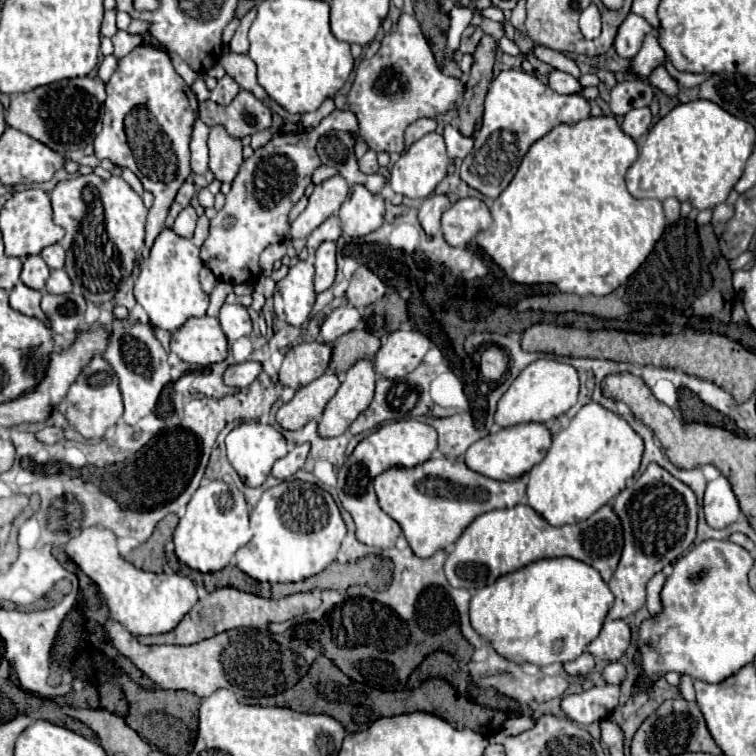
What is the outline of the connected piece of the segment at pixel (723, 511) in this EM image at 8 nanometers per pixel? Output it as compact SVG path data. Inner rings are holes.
M718 477L706 485L702 507L706 523L712 529L724 529L732 525L740 515L736 495L726 477Z

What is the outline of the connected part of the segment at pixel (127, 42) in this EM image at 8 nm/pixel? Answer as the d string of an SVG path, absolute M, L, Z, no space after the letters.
M116 31L116 35L112 35L112 41L114 41L114 57L116 59L126 57L136 45L140 45L140 37L130 35L126 31Z

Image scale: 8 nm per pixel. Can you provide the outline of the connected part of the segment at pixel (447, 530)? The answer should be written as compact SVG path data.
M444 455L432 457L412 469L392 467L376 477L374 487L380 507L402 527L394 547L398 551L410 549L420 559L432 557L436 551L444 551L448 559L448 555L454 551L452 543L478 515L494 509L514 507L526 499L524 479L496 481L468 469L462 459L448 459Z

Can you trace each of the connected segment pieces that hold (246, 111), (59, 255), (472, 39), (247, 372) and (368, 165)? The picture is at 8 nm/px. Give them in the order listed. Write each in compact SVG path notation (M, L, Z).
M240 91L236 99L226 107L216 105L212 99L202 101L200 119L208 127L224 125L228 135L236 139L244 139L272 125L270 109L260 99L256 99L250 91Z
M54 243L50 247L44 247L40 251L40 257L48 263L50 269L62 269L64 267L64 249L60 247L60 243Z
M466 27L466 31L462 33L462 43L460 43L460 51L462 53L474 53L480 37L484 33L478 29L478 27Z
M240 363L240 365L230 365L224 371L224 383L232 387L248 387L260 373L260 363Z
M366 151L364 157L358 161L360 171L362 173L378 173L378 161L376 161L376 153L374 151Z

